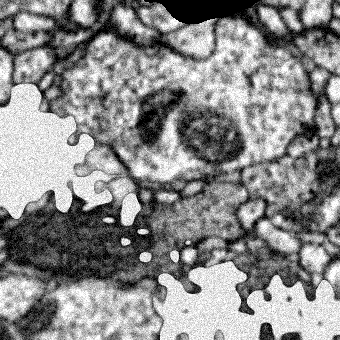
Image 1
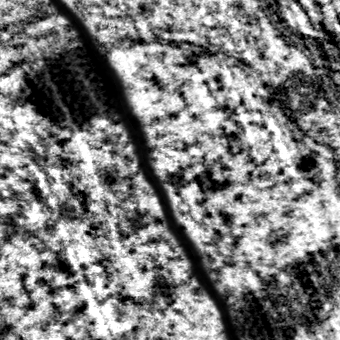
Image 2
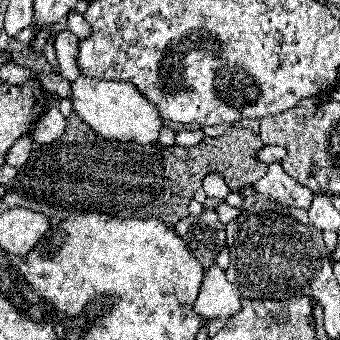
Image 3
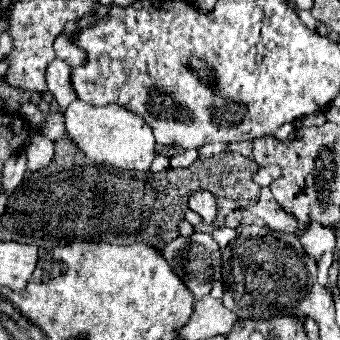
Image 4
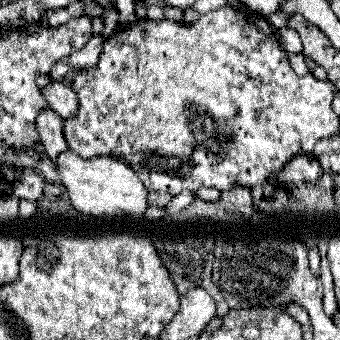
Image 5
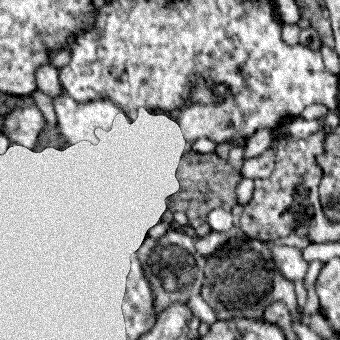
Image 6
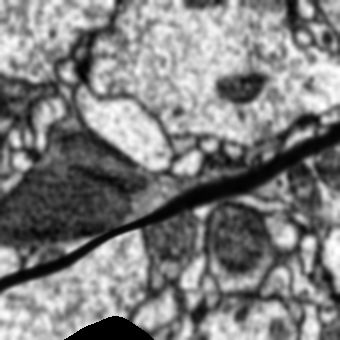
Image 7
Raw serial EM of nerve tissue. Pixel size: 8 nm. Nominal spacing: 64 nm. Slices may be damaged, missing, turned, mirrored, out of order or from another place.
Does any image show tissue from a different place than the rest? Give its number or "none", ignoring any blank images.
2

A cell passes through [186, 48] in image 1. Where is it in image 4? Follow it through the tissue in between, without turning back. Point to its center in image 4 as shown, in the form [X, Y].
[206, 0]

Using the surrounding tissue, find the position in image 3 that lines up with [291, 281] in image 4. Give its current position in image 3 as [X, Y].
[299, 261]

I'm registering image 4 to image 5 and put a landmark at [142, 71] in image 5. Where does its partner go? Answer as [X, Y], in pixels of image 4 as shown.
[157, 37]

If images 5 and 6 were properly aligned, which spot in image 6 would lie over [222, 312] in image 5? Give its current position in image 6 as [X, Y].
[206, 321]

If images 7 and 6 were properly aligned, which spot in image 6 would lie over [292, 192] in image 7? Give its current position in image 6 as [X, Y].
[294, 229]

